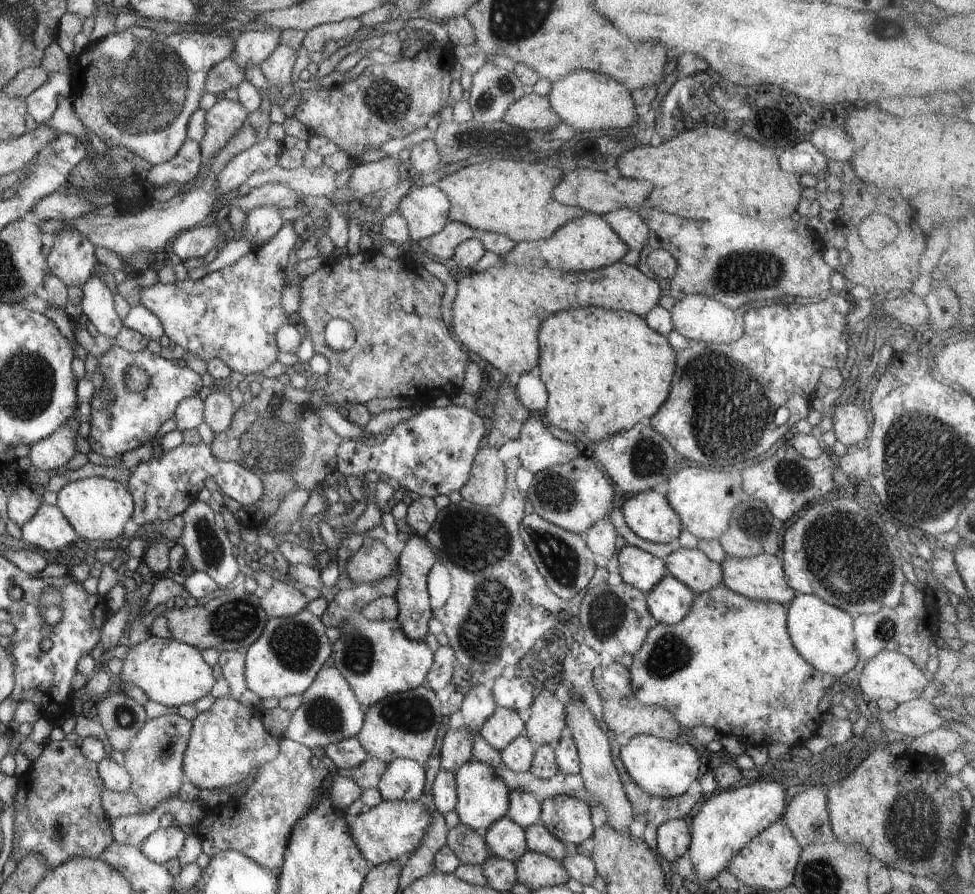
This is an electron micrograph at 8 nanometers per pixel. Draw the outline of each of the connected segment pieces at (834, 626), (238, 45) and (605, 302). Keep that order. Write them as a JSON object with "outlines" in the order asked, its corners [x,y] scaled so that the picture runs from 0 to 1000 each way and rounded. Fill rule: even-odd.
{"outlines":[[[[818,664],[807,679],[807,704],[821,734],[840,751],[853,755],[858,761],[870,756],[880,743],[880,728],[877,726],[875,689],[863,680],[849,676],[837,666]]],[[[279,32],[277,36],[248,37],[241,45],[239,68],[250,77],[250,81],[256,74],[267,73],[270,67],[278,63],[281,55],[286,50],[286,43],[290,34]]],[[[634,292],[623,299],[596,305],[578,304],[564,299],[510,295],[492,304],[486,304],[469,315],[469,329],[464,345],[466,348],[464,371],[468,380],[498,405],[503,405],[515,418],[529,416],[535,421],[542,415],[551,415],[553,409],[553,365],[568,350],[601,343],[617,343],[631,348],[644,348],[662,355],[675,341],[679,331],[677,319],[663,309],[654,299]]]]}

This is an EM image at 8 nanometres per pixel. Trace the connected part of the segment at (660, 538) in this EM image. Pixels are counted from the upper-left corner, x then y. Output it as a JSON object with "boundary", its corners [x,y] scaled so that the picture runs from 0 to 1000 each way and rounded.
{"boundary":[[[669,547],[644,557],[637,568],[646,593],[667,606],[693,610],[701,584],[679,547]]]}

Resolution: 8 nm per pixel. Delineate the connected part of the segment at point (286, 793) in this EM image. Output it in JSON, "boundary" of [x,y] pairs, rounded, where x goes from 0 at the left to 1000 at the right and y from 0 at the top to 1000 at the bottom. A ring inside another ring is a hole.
{"boundary":[[[293,823],[289,824],[286,828],[285,846],[281,850],[259,859],[257,866],[262,870],[261,875],[251,884],[248,890],[244,891],[244,898],[241,900],[242,911],[232,922],[234,926],[224,931],[222,937],[207,940],[206,947],[208,953],[217,960],[226,952],[246,952],[249,956],[261,962],[262,965],[285,975],[291,962],[291,952],[295,946],[299,925],[309,913],[312,913],[318,906],[318,903],[325,898],[331,886],[328,880],[330,879],[330,874],[337,866],[337,861],[333,857],[326,860],[322,859],[318,855],[320,847],[319,837],[302,830],[299,827],[293,826]]]}

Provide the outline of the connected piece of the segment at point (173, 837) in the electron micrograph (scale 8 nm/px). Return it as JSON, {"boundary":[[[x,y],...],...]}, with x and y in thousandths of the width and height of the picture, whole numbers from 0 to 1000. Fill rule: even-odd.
{"boundary":[[[160,924],[144,949],[153,963],[170,968],[176,960],[183,957],[191,936],[192,933],[183,924],[172,926]]]}

